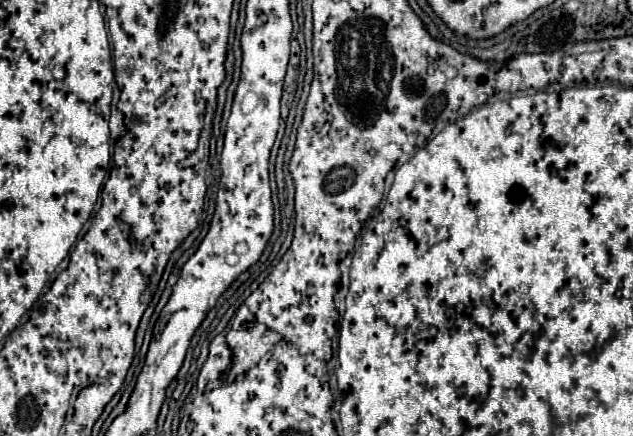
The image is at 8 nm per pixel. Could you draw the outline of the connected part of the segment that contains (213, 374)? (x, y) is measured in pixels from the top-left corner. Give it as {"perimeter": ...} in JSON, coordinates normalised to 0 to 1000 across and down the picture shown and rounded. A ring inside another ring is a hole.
{"perimeter":[[[357,759],[344,766],[330,791],[330,823],[327,823],[318,844],[310,881],[300,899],[302,908],[322,897],[330,878],[349,874],[352,856],[362,851],[362,791],[357,782]]]}

